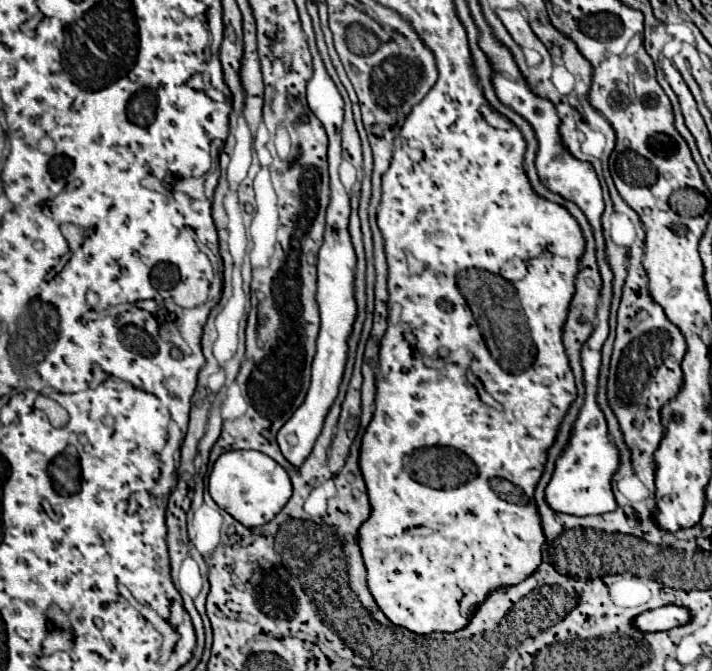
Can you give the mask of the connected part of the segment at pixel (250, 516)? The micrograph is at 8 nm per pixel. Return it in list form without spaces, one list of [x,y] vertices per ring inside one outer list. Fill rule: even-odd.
[[[235,450],[225,452],[215,460],[209,476],[209,494],[217,502],[217,506],[229,512],[237,522],[247,528],[255,528],[273,520],[277,512],[287,504],[287,500],[291,498],[291,480],[289,474],[263,452]]]

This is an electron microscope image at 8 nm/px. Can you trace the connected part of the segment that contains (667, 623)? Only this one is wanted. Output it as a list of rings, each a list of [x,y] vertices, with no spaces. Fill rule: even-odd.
[[[661,606],[661,608],[655,608],[655,610],[647,610],[647,612],[641,612],[639,616],[635,616],[633,620],[633,626],[639,630],[639,632],[661,632],[661,630],[671,630],[675,626],[681,626],[681,624],[687,624],[691,620],[691,614],[689,610],[681,608],[681,606]]]

